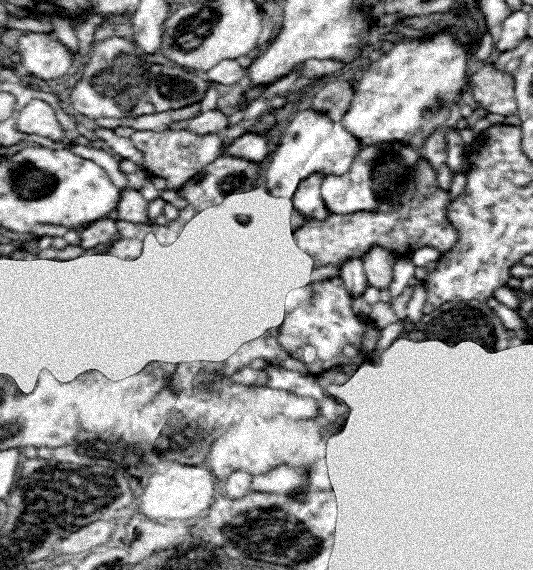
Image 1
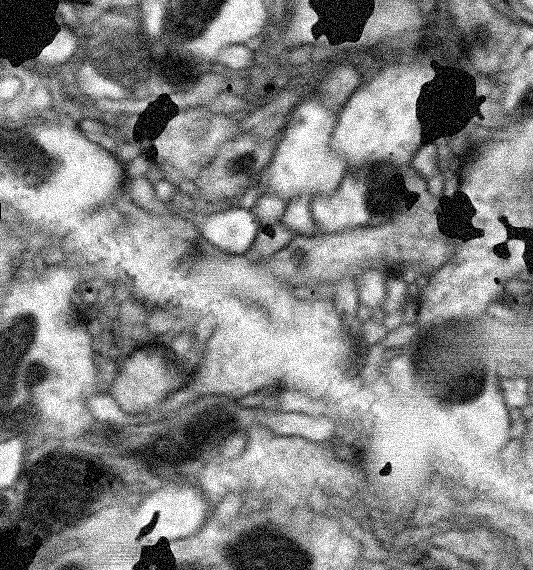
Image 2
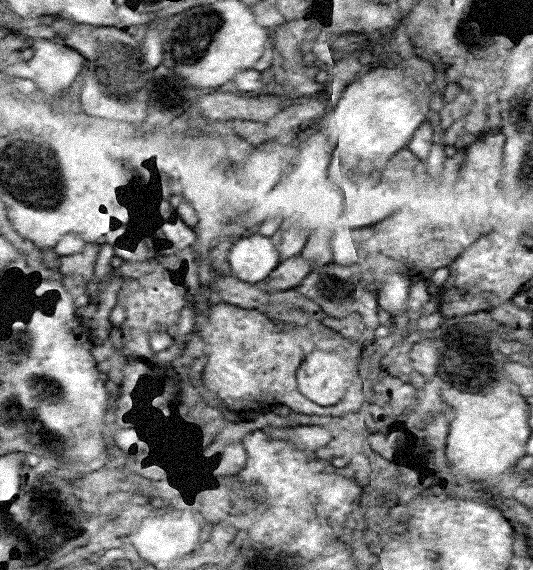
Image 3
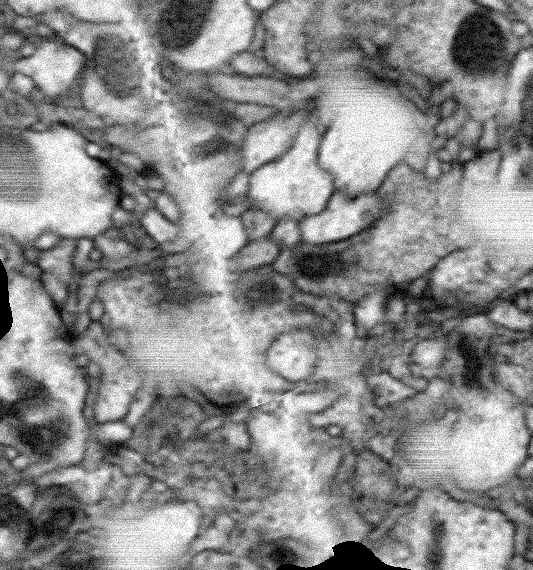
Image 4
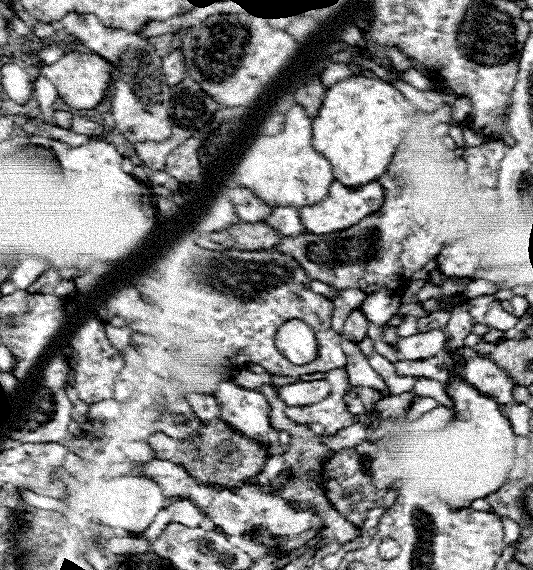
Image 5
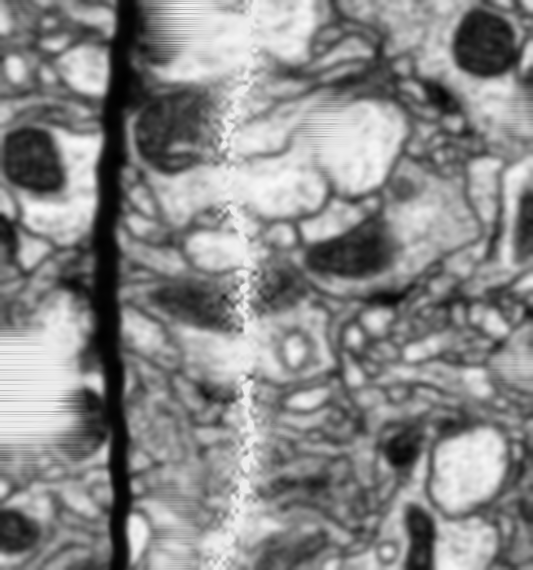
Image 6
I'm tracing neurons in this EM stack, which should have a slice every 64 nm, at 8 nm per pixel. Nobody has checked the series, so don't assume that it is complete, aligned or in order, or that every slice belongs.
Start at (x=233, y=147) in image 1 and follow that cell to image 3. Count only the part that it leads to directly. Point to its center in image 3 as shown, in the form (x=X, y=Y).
(x=295, y=119)

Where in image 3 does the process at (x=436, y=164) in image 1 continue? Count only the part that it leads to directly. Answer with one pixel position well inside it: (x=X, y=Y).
(x=423, y=140)

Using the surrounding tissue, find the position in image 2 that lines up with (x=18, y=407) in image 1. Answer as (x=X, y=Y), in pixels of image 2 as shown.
(x=26, y=395)

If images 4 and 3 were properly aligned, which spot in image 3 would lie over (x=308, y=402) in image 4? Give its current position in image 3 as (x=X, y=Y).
(x=314, y=434)

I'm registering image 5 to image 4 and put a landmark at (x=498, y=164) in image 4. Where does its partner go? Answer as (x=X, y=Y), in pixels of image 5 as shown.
(x=504, y=150)

